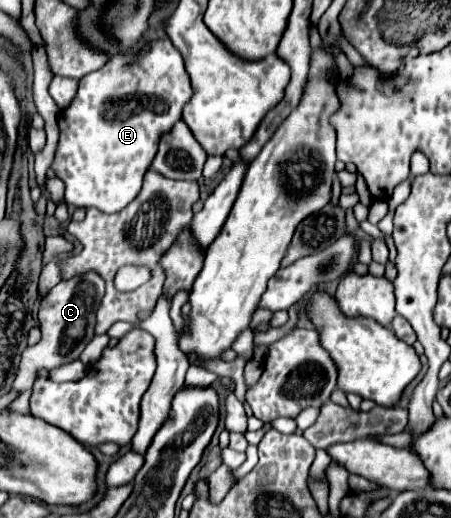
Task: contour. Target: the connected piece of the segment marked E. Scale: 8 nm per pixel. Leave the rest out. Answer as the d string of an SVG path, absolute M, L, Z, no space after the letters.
M157 39L153 41L151 51L139 63L129 65L133 57L133 53L119 53L101 69L81 77L79 93L59 115L61 137L53 169L57 171L57 177L65 181L65 201L69 205L83 209L95 207L103 213L117 213L129 205L129 201L137 197L143 175L157 155L161 137L169 133L177 121L183 119L183 107L193 91L177 47L169 39Z

